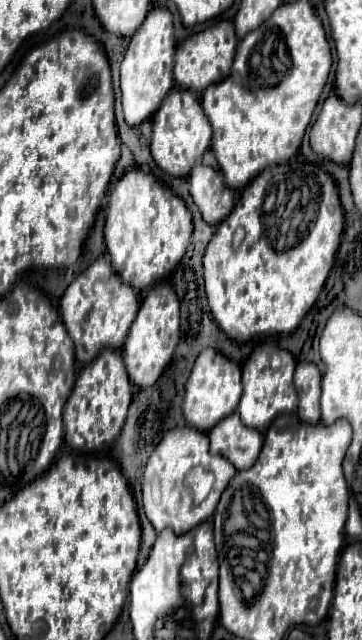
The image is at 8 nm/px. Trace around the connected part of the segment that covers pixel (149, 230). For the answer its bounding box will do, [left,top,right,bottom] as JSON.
[105,170,193,292]

